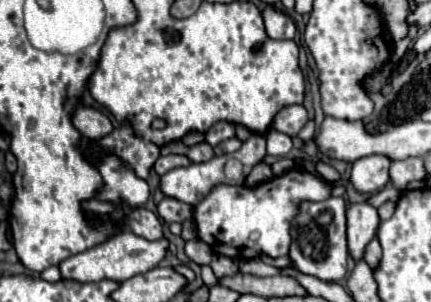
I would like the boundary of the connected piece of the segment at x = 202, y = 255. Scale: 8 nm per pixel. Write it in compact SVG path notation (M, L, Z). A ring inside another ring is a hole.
M194 238L190 242L186 242L186 256L196 262L198 266L204 266L204 264L210 264L212 260L212 250L210 246L206 246L206 242Z

